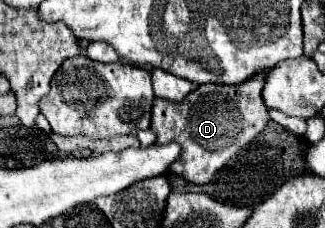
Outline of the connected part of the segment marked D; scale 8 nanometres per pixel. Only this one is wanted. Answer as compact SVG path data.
M264 73L246 81L246 85L198 85L184 101L154 99L152 129L158 135L156 143L180 143L182 157L170 167L170 173L204 185L208 183L246 143L258 137L268 125L270 116L262 99Z

